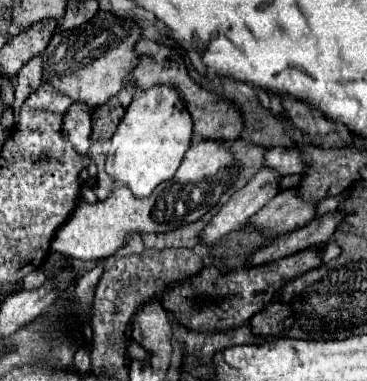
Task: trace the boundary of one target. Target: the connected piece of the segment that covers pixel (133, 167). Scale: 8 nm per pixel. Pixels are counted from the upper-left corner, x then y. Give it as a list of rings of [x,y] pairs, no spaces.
[[[156,86],[136,94],[126,108],[118,130],[112,136],[112,146],[106,154],[104,170],[110,178],[120,180],[136,198],[146,198],[154,188],[174,176],[184,152],[192,142],[192,118],[176,90]]]

